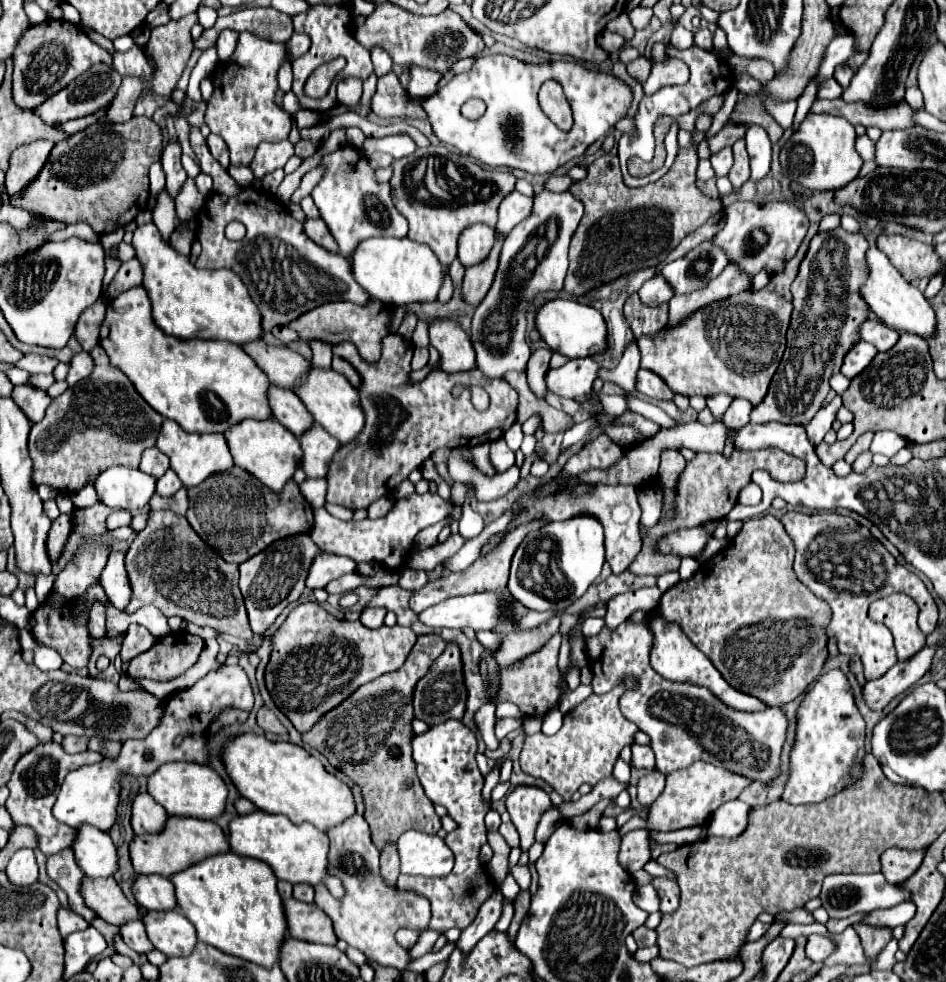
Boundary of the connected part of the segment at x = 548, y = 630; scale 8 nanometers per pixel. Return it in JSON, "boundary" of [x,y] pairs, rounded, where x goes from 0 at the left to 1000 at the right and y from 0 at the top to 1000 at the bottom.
{"boundary":[[[584,628],[579,634],[552,645],[545,645],[543,636],[524,638],[522,643],[531,645],[533,651],[526,665],[522,665],[522,671],[533,679],[548,675],[550,671],[554,671],[554,667],[562,667],[562,663],[571,663],[571,659],[575,659],[575,655],[579,655],[579,651],[584,651],[584,647],[590,645],[590,638],[592,638],[590,628]]]}

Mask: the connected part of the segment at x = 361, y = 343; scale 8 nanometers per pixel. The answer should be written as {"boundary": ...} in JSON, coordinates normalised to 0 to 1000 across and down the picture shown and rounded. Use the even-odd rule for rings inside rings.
{"boundary":[[[357,307],[357,309],[342,309],[317,321],[309,329],[304,329],[304,333],[311,335],[317,341],[317,345],[336,345],[349,351],[372,347],[385,366],[397,368],[402,364],[402,345],[410,341],[410,325],[412,325],[412,315],[406,313],[406,309],[402,307],[391,307],[385,313],[368,307]]]}

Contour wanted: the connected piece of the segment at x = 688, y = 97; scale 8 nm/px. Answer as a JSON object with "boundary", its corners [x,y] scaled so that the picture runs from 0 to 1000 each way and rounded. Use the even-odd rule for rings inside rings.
{"boundary":[[[736,44],[729,46],[729,48],[723,50],[723,52],[715,52],[710,46],[706,46],[704,52],[706,52],[708,58],[721,58],[721,60],[723,60],[723,64],[729,68],[729,80],[727,80],[723,87],[706,87],[706,89],[700,89],[700,91],[693,93],[691,97],[681,99],[681,101],[677,103],[674,115],[670,117],[672,129],[674,129],[674,140],[668,142],[668,140],[660,137],[660,140],[655,140],[655,144],[653,144],[655,170],[658,170],[660,186],[662,186],[664,190],[677,190],[677,188],[685,188],[685,186],[689,186],[689,184],[696,184],[696,182],[710,170],[710,166],[712,166],[712,162],[715,162],[715,158],[717,158],[717,154],[719,154],[719,148],[717,148],[717,127],[710,125],[708,133],[704,135],[704,154],[706,154],[704,166],[702,166],[696,174],[687,176],[685,180],[668,180],[668,178],[664,176],[662,166],[664,166],[666,160],[672,158],[672,160],[677,160],[677,162],[681,162],[681,164],[689,164],[689,158],[691,158],[691,127],[693,127],[693,121],[696,121],[696,119],[700,119],[700,117],[717,119],[717,117],[729,115],[732,111],[738,111],[738,109],[740,109],[744,103],[748,103],[751,99],[755,99],[755,97],[765,97],[765,95],[774,89],[774,85],[776,85],[776,80],[774,80],[774,78],[776,78],[776,76],[774,76],[774,70],[772,70],[765,62],[761,62],[753,52],[740,50]]]}

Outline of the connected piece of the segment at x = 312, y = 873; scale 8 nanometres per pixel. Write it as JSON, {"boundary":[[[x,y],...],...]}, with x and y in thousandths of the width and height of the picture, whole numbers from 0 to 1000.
{"boundary":[[[268,826],[264,830],[252,830],[249,834],[243,836],[241,858],[249,871],[266,873],[266,875],[283,879],[290,891],[298,897],[304,897],[309,901],[326,899],[330,903],[342,899],[355,915],[364,913],[362,897],[347,887],[347,850],[326,838],[311,840],[300,830],[285,830],[279,826]]]}

